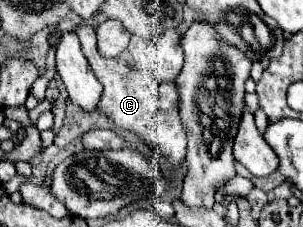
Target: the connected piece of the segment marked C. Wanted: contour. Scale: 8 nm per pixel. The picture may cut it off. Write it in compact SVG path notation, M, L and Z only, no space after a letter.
M78 24L74 32L82 44L82 52L88 58L96 78L104 86L98 110L108 114L116 122L116 126L138 134L146 142L152 142L166 158L170 158L172 164L180 164L186 156L186 134L184 134L184 126L178 114L176 84L174 82L154 82L146 74L130 68L126 60L122 58L110 60L110 58L100 56L96 50L96 32L92 26Z

